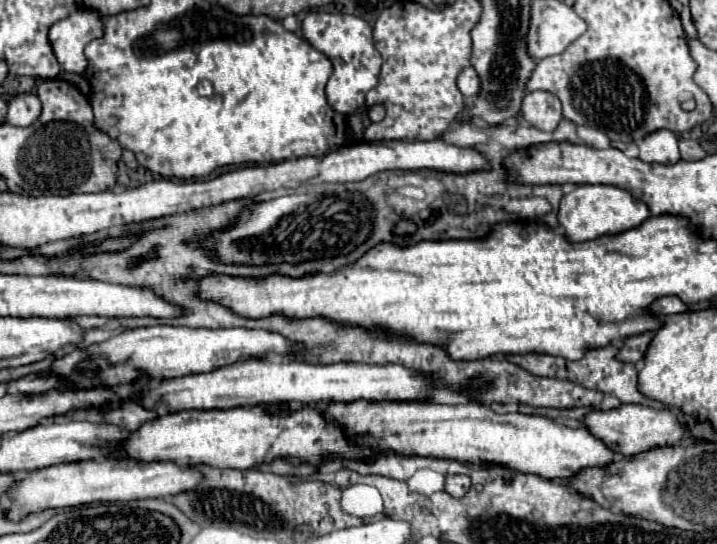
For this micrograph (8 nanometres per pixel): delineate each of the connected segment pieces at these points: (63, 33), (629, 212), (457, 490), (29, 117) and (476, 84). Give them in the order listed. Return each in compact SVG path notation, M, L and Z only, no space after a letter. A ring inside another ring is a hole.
M78 9L68 19L54 23L50 31L50 43L60 67L66 73L84 75L88 61L84 47L88 41L104 35L104 23L100 13L94 9Z
M578 185L574 191L566 193L560 201L558 223L564 227L564 237L570 243L580 243L596 239L600 235L614 235L638 227L644 219L650 217L650 211L640 199L632 197L630 191L614 185Z
M446 475L444 491L450 493L452 497L464 497L468 487L470 487L470 477L468 475Z
M18 95L8 103L8 117L6 121L18 127L28 127L32 125L42 111L40 99L36 95Z
M466 67L460 77L458 77L458 87L462 91L462 95L468 97L476 97L480 93L480 79L478 73L474 71L474 67Z

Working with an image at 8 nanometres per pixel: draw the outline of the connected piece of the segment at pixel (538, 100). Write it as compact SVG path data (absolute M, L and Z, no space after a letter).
M532 91L522 99L520 115L536 129L554 131L562 119L560 99L548 91Z

